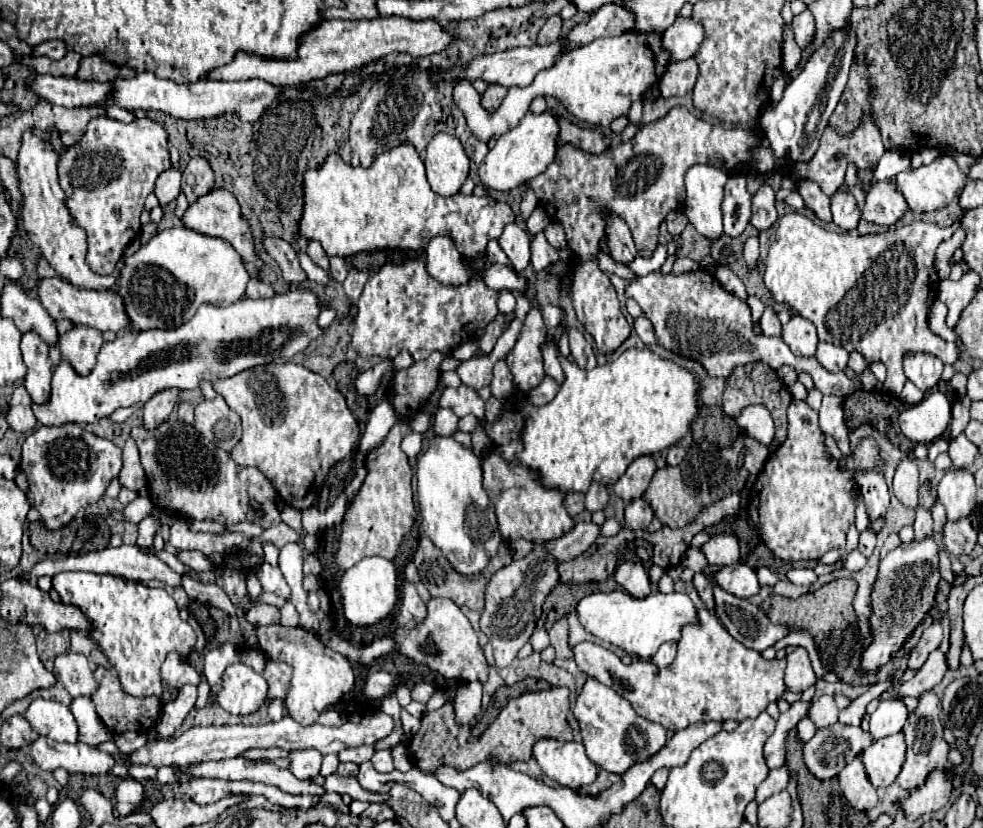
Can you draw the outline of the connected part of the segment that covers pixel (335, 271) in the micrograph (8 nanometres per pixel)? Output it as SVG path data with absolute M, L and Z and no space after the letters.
M331 257L331 269L329 269L331 277L337 281L337 283L343 283L345 277L347 277L347 265L345 265L345 259L341 257Z

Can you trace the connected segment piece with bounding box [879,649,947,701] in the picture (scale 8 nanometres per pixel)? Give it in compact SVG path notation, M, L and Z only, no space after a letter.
M935 649L911 681L901 683L901 685L891 685L885 693L879 695L879 701L901 699L901 697L919 697L921 693L931 691L943 679L945 671L947 671L947 659L939 649Z

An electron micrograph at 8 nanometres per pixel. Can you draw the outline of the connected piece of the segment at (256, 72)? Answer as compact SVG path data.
M375 17L365 21L343 21L331 19L321 21L313 31L305 33L299 43L299 59L295 61L275 61L257 55L239 53L233 63L227 63L209 73L209 79L221 81L241 81L241 79L265 79L275 85L299 85L313 79L323 79L329 73L345 73L359 69L375 59L387 57L391 53L405 53L411 57L427 57L439 53L451 45L451 33L447 33L435 19L413 21L407 17Z

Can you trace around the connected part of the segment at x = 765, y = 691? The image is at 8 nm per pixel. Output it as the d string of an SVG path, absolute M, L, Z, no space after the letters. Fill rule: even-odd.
M707 609L699 611L699 625L687 625L683 627L683 635L679 641L679 651L675 661L669 667L663 667L663 671L653 663L639 663L633 661L631 665L625 665L613 651L595 645L595 643L579 643L573 647L575 663L581 671L585 671L589 677L595 677L603 685L613 687L619 695L623 695L633 709L655 723L661 723L669 731L681 731L689 725L701 723L701 721L743 721L747 717L757 717L761 711L767 709L771 701L777 701L783 691L783 671L785 671L785 659L773 659L767 661L761 657L761 653L743 647L739 641L735 641L725 627L713 617Z

